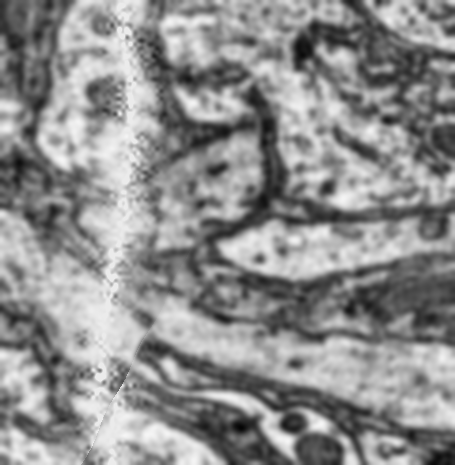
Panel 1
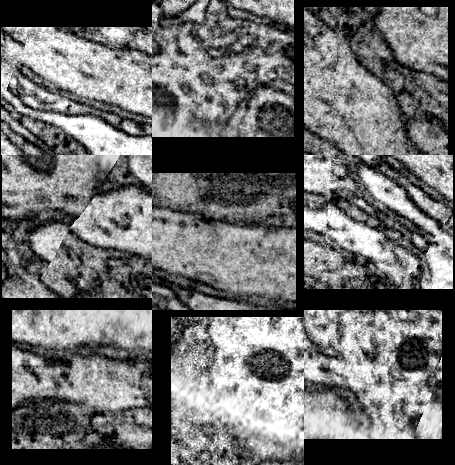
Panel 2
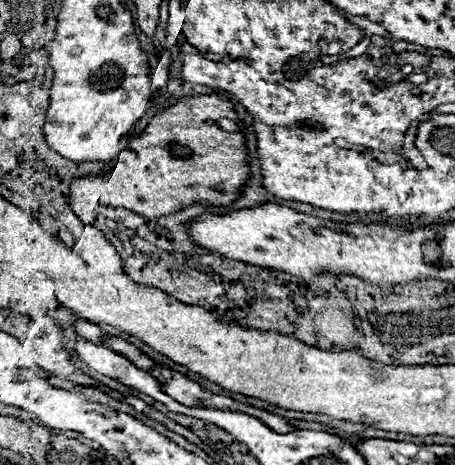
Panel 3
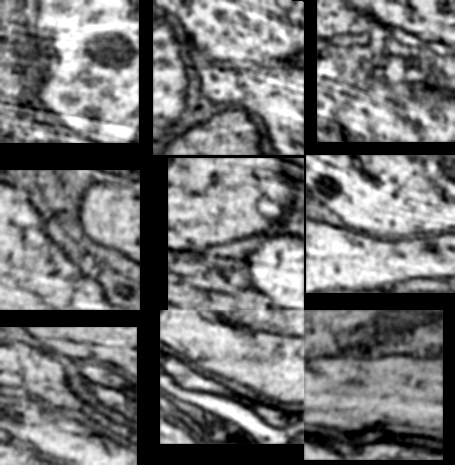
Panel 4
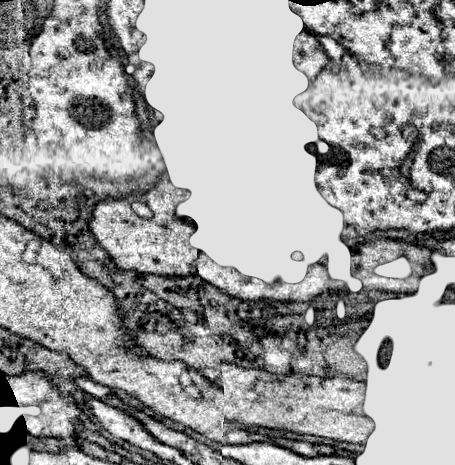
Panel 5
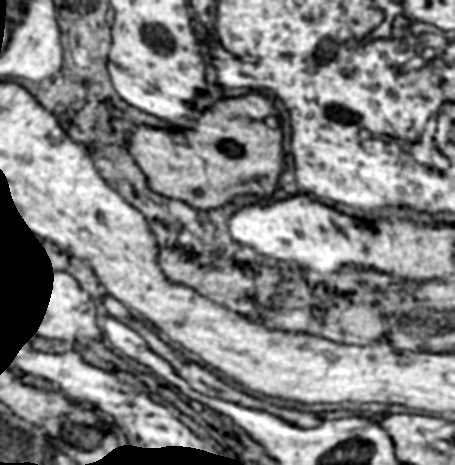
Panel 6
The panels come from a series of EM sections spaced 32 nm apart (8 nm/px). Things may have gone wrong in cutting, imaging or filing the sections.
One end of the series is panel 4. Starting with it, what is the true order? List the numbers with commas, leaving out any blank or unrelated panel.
4, 1, 3, 6, 2, 5

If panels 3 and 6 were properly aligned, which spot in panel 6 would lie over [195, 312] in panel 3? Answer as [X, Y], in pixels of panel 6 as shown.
[218, 307]

